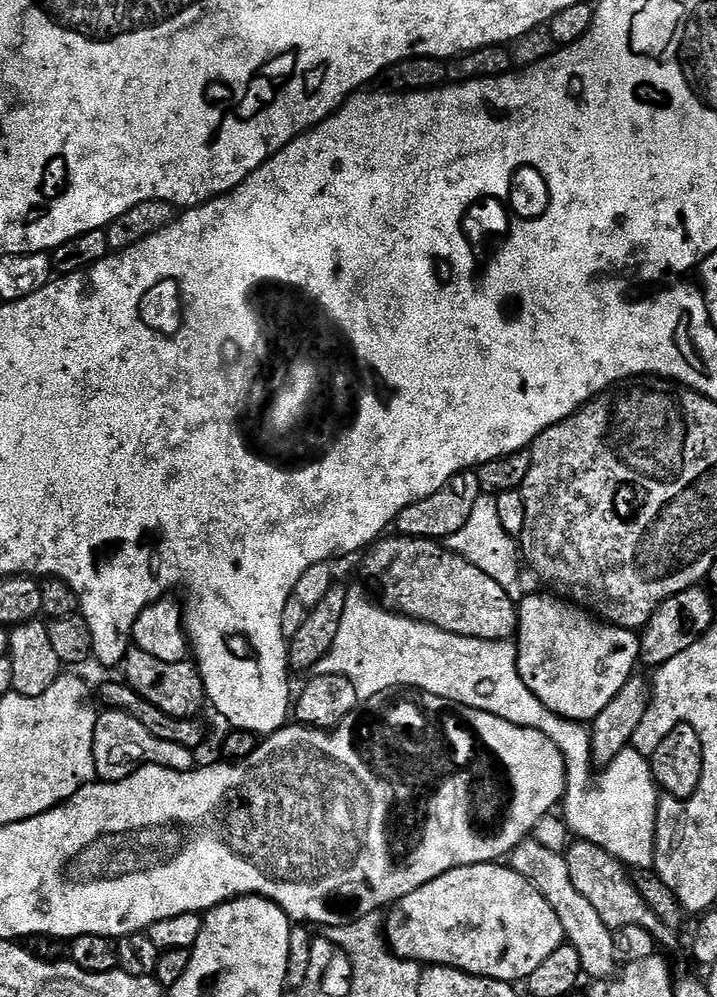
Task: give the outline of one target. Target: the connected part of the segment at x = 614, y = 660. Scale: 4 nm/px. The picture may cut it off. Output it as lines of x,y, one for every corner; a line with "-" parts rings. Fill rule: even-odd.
528,594
521,599
518,604
518,627
514,637
516,646
516,665
520,671
520,677
524,679
526,687
539,698
539,700
548,707
550,711
559,716
563,716
565,720
574,720
577,722
590,722
598,714
602,714
602,710
606,710
606,706
610,703
610,698
614,698
614,694
618,694
618,690
622,690
622,686
626,686
626,682
637,671
638,661
640,659
640,637
631,628
617,628
615,624
601,622
597,617
589,614
585,609
555,595
536,596
537,594

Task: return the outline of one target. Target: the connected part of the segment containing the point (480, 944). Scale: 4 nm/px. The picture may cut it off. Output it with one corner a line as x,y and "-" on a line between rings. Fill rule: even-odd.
485,862
455,868
426,882
426,886
418,886
418,890
414,890
412,894
407,894
406,897
396,901
391,905
389,912
392,913
387,913
386,916
386,939
391,952
402,960
414,960
421,966
460,968
462,971
470,973
471,976
485,976
487,980
527,981
528,976
534,974
534,970
538,970
538,966
542,966
542,962
546,962
546,958
550,958
550,954
554,954
554,950
558,950
560,945
565,943
566,937
562,930
562,922
558,922
558,915
551,909
550,904
546,902
546,898
539,893
539,890
511,866
503,868
502,865
503,863
500,862

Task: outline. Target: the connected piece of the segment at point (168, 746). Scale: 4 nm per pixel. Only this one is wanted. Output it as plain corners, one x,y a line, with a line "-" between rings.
104,710
96,717
94,766
101,781
125,780
127,776
134,774
139,768
145,768
147,764
157,764
179,772
191,772
198,764
192,756
195,756
193,749
178,746
178,742
166,742
150,734
150,730
146,730
146,726
142,726
142,722
138,722
138,718
134,718
129,712

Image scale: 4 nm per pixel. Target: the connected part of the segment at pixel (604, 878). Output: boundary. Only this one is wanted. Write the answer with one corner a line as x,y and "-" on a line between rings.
577,839
567,845
566,859
570,866
570,879
574,881
578,894
582,894
582,898
586,898
586,902
598,910
598,918
606,922
608,929
641,928
654,937
659,937
665,931
658,914
650,910
642,894
638,894
633,886
629,869
616,856
611,856
602,850
602,846
592,844
589,840

